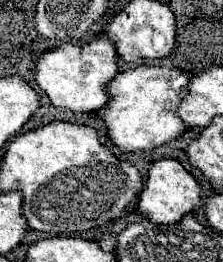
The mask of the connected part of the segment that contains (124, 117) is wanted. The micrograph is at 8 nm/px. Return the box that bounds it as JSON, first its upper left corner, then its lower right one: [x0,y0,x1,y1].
[98,65,190,151]

